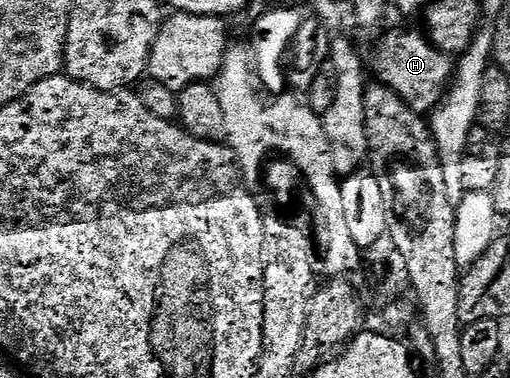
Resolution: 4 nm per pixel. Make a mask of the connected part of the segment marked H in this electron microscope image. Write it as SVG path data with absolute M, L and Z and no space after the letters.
M396 28L377 42L376 49L372 52L372 68L376 71L375 79L394 90L394 94L398 94L398 98L402 98L402 102L406 102L406 106L410 106L412 112L428 114L440 105L451 85L454 60L447 52L434 47L423 31L407 32L404 28Z

